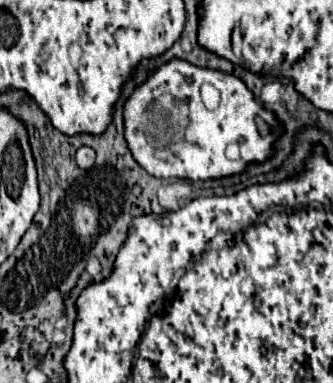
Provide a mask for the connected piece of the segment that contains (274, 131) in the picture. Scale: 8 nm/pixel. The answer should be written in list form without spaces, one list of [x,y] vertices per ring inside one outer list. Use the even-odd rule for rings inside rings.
[[[173,58],[167,64],[155,68],[149,72],[147,80],[139,84],[131,96],[123,104],[123,130],[125,130],[125,142],[135,158],[135,162],[149,172],[155,178],[189,178],[189,180],[209,180],[209,178],[223,178],[229,174],[243,172],[249,162],[263,162],[273,154],[273,142],[281,134],[281,126],[275,120],[275,116],[263,108],[261,102],[253,98],[253,92],[235,76],[219,72],[219,70],[209,70],[209,68],[199,68],[193,66],[185,60]],[[201,84],[213,84],[221,92],[221,104],[217,110],[207,110],[201,102],[199,88]],[[173,106],[185,106],[187,110],[187,126],[177,128],[177,112],[173,112]],[[229,144],[239,146],[239,158],[229,160],[225,156],[225,148]]]

